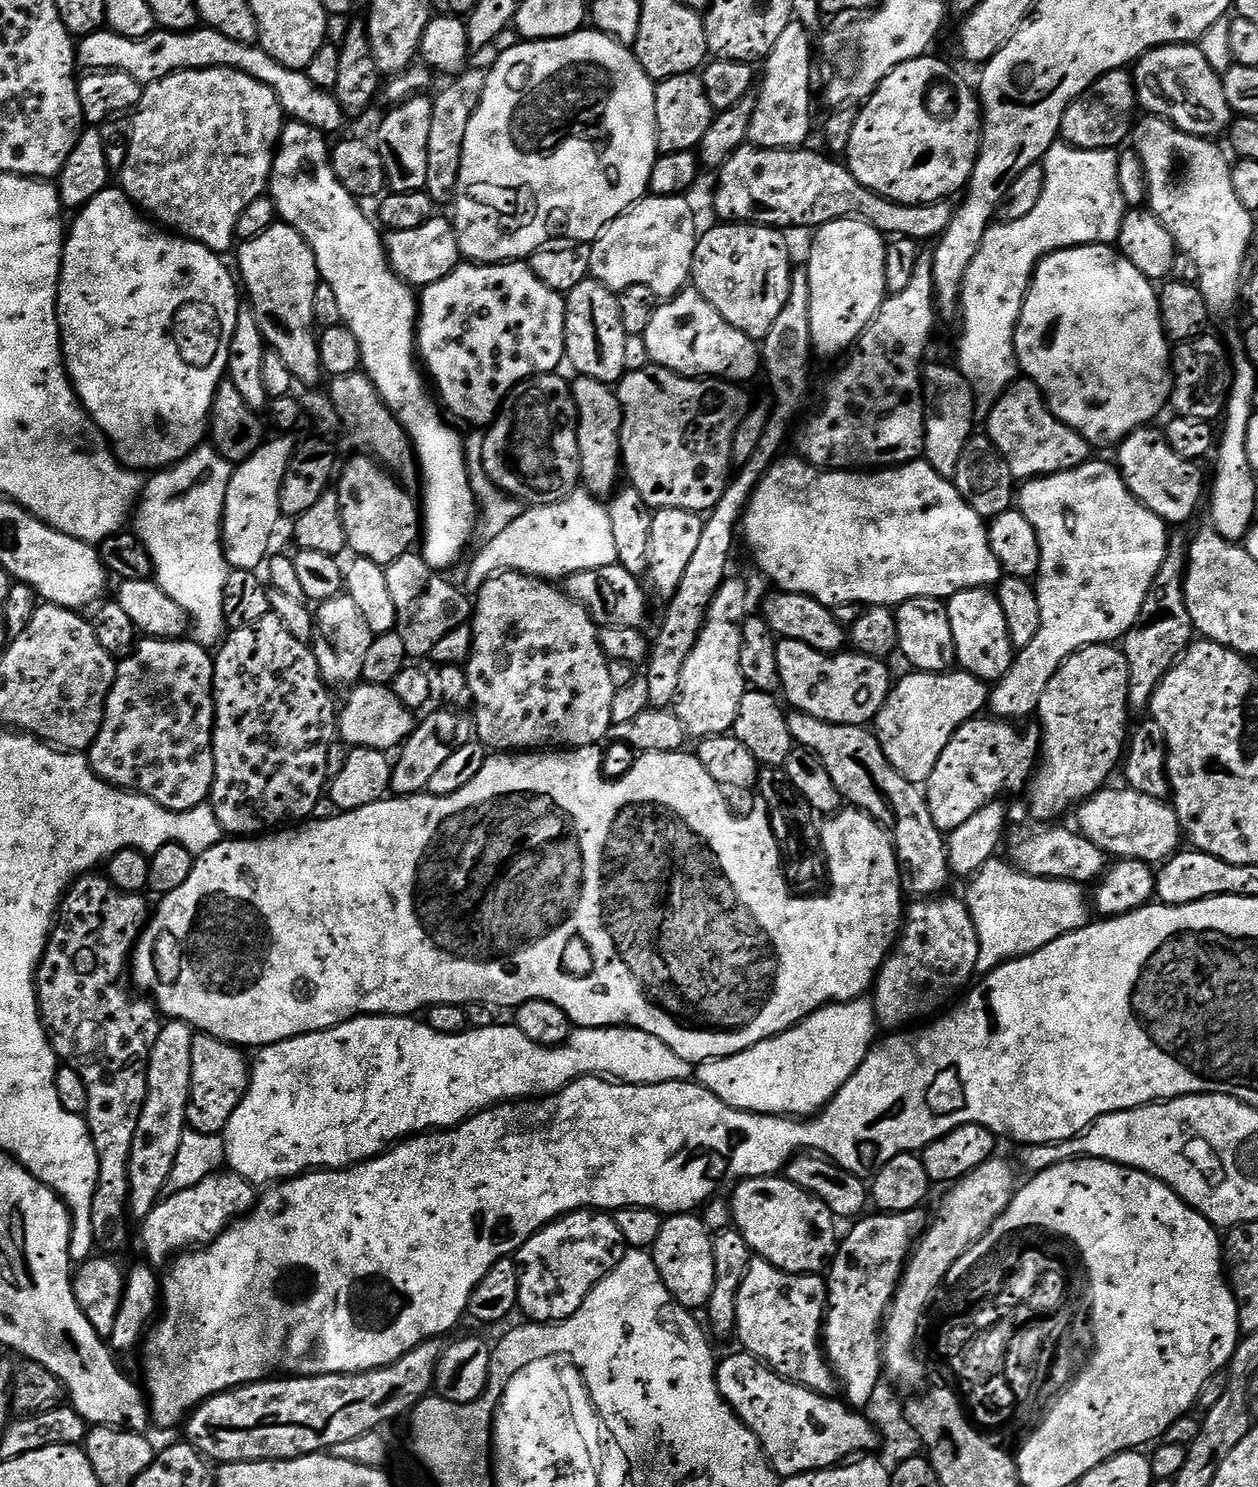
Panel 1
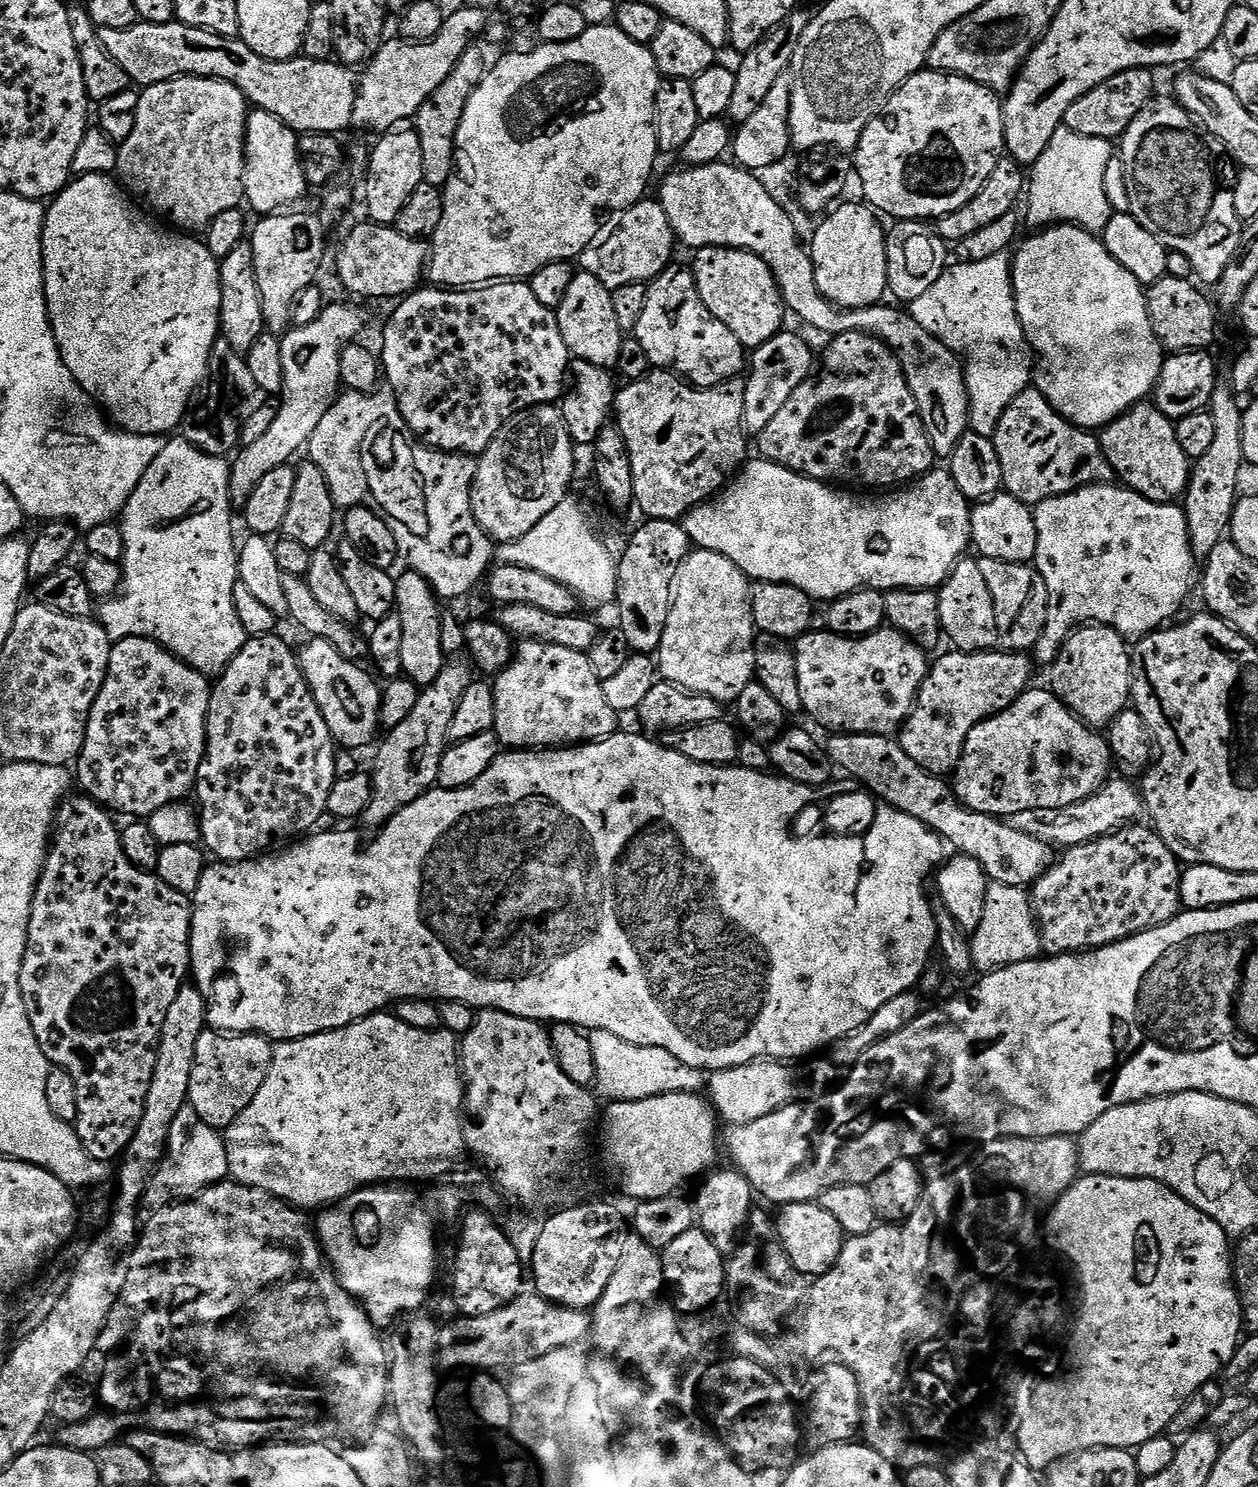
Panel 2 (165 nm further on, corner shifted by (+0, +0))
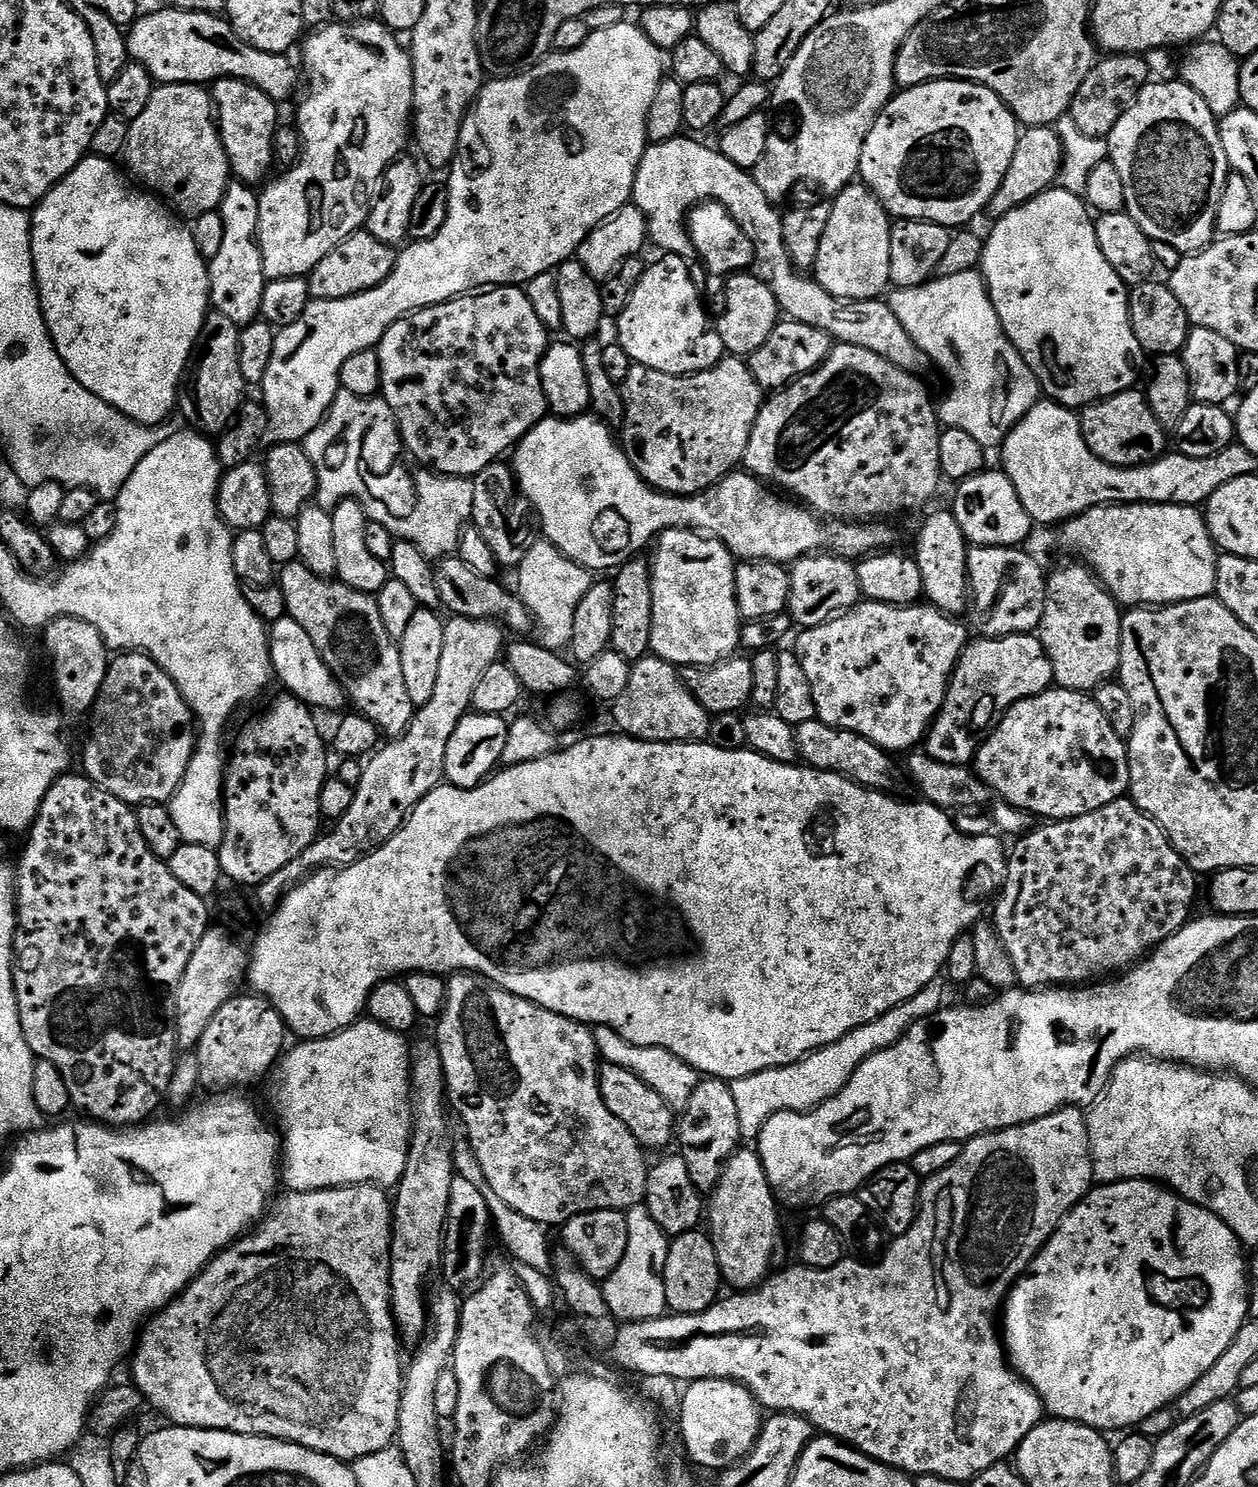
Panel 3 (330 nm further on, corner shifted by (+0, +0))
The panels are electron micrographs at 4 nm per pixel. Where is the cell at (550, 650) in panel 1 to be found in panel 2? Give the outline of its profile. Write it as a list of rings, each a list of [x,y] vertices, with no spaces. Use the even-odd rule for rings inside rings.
[[[524,638],[515,645],[512,663],[495,677],[496,727],[501,745],[508,750],[556,750],[561,746],[579,746],[615,736],[618,713],[606,702],[604,681],[594,674],[587,655],[566,646],[547,644],[541,640]]]

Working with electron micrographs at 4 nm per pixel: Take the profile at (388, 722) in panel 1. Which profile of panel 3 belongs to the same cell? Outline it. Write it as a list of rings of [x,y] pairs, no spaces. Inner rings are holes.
[[[289,615],[270,625],[268,642],[272,646],[272,671],[277,681],[284,683],[283,691],[290,696],[297,696],[303,704],[313,710],[325,708],[328,712],[339,713],[346,704],[344,687],[336,681],[336,675],[322,662],[318,646],[310,642],[310,634],[298,626]]]

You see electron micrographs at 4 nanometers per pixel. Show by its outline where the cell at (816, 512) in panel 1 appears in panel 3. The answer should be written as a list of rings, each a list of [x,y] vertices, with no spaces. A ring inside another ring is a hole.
[[[592,414],[571,418],[545,418],[539,420],[514,449],[514,475],[519,491],[536,507],[540,524],[544,527],[543,535],[548,543],[554,545],[563,556],[593,573],[599,574],[607,568],[619,570],[623,564],[637,559],[643,553],[640,551],[648,543],[649,547],[661,532],[668,532],[671,528],[690,528],[721,540],[737,561],[769,560],[785,566],[804,556],[827,549],[824,548],[827,544],[832,547],[829,549],[835,555],[853,562],[891,549],[895,545],[892,543],[895,542],[896,536],[887,528],[887,523],[825,522],[811,508],[785,498],[747,470],[731,472],[714,486],[693,496],[670,496],[666,492],[659,492],[658,489],[651,488],[638,474],[638,470],[624,453],[621,441],[617,437],[615,440],[612,432],[613,429],[609,425]]]

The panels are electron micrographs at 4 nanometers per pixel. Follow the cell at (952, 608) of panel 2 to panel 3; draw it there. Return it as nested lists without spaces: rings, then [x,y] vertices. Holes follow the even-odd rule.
[[[951,510],[934,513],[916,536],[914,558],[918,562],[918,570],[922,570],[922,586],[927,603],[953,618],[963,617],[963,612],[965,615],[970,608],[969,547],[968,539],[962,534],[962,526],[958,526],[958,518]]]

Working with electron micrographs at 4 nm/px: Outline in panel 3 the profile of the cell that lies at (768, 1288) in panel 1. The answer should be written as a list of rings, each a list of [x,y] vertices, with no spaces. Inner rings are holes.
[[[741,1147],[728,1159],[706,1208],[706,1228],[718,1258],[721,1281],[736,1292],[759,1288],[773,1271],[772,1263],[779,1258],[784,1244],[780,1233],[781,1205],[772,1193],[759,1151],[751,1152],[747,1147]]]

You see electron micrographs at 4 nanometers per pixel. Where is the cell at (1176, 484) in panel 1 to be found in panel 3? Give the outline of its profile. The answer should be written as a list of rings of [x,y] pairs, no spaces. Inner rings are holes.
[[[1143,391],[1119,392],[1098,404],[1090,404],[1079,413],[1079,418],[1080,429],[1090,450],[1094,450],[1098,458],[1119,468],[1149,464],[1169,451],[1169,433],[1158,422],[1158,418],[1154,418],[1154,410],[1150,410],[1148,397]]]

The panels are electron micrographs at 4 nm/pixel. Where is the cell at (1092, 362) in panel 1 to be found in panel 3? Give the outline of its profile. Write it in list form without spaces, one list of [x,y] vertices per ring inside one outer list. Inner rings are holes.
[[[1056,186],[1044,192],[1041,196],[1035,196],[1030,202],[1026,202],[1018,210],[1006,214],[1003,218],[991,225],[992,233],[987,233],[984,242],[984,257],[980,260],[979,271],[982,273],[985,284],[988,285],[988,293],[994,302],[994,310],[1004,327],[1004,333],[1010,338],[1010,342],[1018,350],[1018,354],[1030,366],[1030,370],[1036,379],[1047,385],[1046,392],[1056,403],[1065,408],[1083,410],[1090,404],[1098,404],[1101,400],[1110,398],[1119,392],[1126,392],[1137,387],[1136,379],[1140,376],[1140,363],[1146,360],[1146,354],[1134,338],[1134,330],[1130,326],[1130,314],[1128,313],[1129,289],[1114,274],[1114,266],[1102,258],[1102,250],[1098,246],[1096,237],[1096,221],[1087,203],[1077,193],[1065,192],[1063,188]]]

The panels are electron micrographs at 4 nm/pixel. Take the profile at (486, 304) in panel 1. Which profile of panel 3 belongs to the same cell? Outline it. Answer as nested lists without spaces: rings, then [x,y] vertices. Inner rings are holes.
[[[497,286],[487,290],[477,291],[475,294],[457,296],[454,300],[447,300],[445,304],[435,304],[417,312],[410,312],[402,317],[380,339],[378,351],[382,362],[382,382],[380,392],[394,410],[396,419],[400,421],[400,438],[403,447],[407,448],[408,455],[420,465],[421,468],[434,472],[438,476],[463,476],[475,478],[484,473],[486,466],[497,463],[503,452],[511,453],[520,439],[526,435],[539,420],[545,419],[549,411],[548,399],[542,390],[540,377],[540,363],[548,350],[550,343],[549,329],[545,328],[542,318],[534,314],[534,306],[530,306],[527,291],[520,286]]]

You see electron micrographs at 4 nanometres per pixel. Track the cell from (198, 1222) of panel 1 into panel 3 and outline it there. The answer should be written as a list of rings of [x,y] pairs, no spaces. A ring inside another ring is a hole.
[[[351,1184],[345,1188],[327,1188],[326,1190],[314,1190],[313,1192],[289,1191],[288,1196],[281,1195],[275,1201],[274,1207],[265,1215],[264,1219],[252,1229],[251,1232],[240,1237],[235,1244],[223,1248],[203,1270],[192,1279],[191,1284],[169,1302],[161,1312],[157,1312],[143,1325],[138,1339],[131,1353],[132,1376],[131,1383],[144,1395],[149,1405],[153,1404],[162,1415],[165,1416],[169,1425],[177,1428],[213,1428],[219,1432],[237,1432],[243,1436],[268,1436],[271,1440],[287,1440],[291,1443],[309,1448],[315,1452],[321,1452],[332,1456],[335,1460],[351,1462],[362,1458],[366,1454],[374,1454],[378,1450],[389,1447],[398,1436],[398,1418],[400,1417],[400,1403],[402,1402],[402,1390],[404,1389],[404,1373],[406,1371],[406,1360],[400,1357],[402,1341],[396,1330],[396,1319],[392,1317],[392,1286],[390,1284],[390,1246],[392,1245],[392,1210],[393,1201],[389,1193],[378,1184]]]

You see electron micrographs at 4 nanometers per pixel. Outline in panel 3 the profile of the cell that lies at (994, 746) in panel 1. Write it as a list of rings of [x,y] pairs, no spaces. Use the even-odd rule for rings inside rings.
[[[1053,686],[1047,692],[1026,698],[1018,702],[1013,708],[1009,708],[1003,716],[999,717],[998,723],[983,737],[982,743],[976,749],[974,757],[974,771],[982,782],[986,782],[993,793],[1003,803],[1013,804],[1015,808],[1021,808],[1023,812],[1033,817],[1043,818],[1048,822],[1078,818],[1080,815],[1090,814],[1092,811],[1100,810],[1104,806],[1119,801],[1128,792],[1130,782],[1130,766],[1128,765],[1128,746],[1125,737],[1114,734],[1114,726],[1106,722],[1106,714],[1098,710],[1098,702],[1087,692],[1075,692],[1069,688]]]

